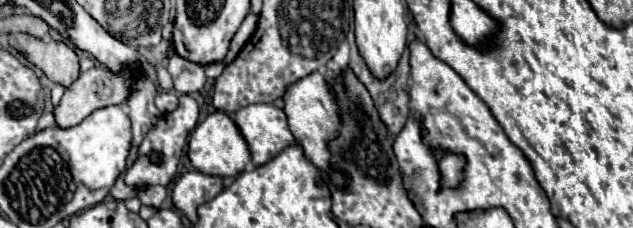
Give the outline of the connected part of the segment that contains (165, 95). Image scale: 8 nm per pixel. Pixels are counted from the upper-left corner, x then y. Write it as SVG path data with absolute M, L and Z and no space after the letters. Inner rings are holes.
M159 92L155 98L155 104L163 114L169 114L177 108L177 94L175 92Z

